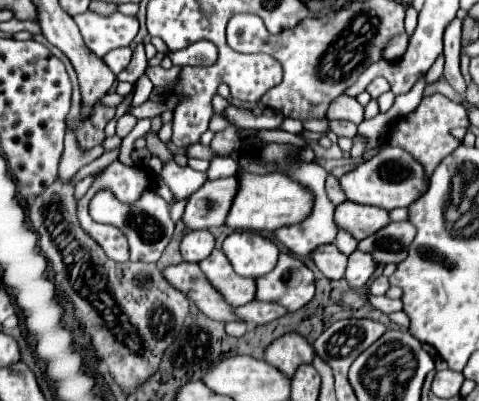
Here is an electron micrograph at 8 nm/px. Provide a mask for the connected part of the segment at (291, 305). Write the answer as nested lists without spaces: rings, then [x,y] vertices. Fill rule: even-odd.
[[[282,252],[276,268],[256,278],[256,300],[276,302],[288,312],[296,312],[314,296],[314,274],[298,258]]]

